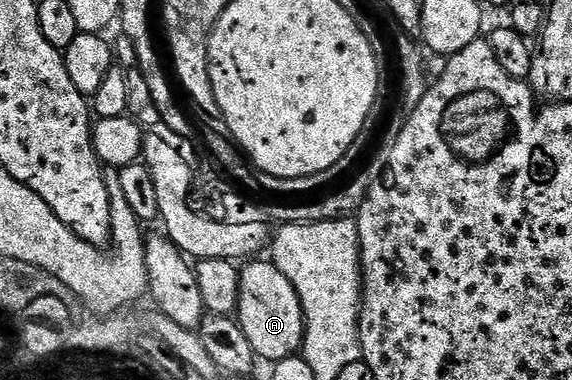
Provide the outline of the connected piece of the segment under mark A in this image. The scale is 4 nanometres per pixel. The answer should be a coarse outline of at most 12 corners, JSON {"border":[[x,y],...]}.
{"border":[[269,260],[239,271],[235,321],[258,359],[296,355],[305,317]]}

